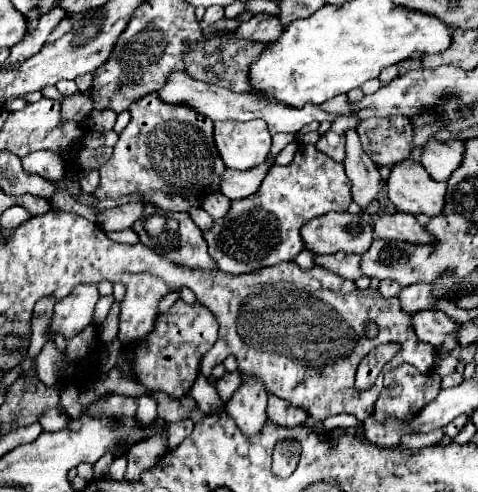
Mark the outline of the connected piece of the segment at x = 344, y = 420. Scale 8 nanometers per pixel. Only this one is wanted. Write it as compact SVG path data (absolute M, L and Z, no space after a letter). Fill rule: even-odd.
M336 414L336 416L326 418L322 424L324 424L326 430L330 430L330 428L336 428L336 426L340 426L340 428L352 428L352 426L358 426L360 421L356 416L352 416L352 414Z

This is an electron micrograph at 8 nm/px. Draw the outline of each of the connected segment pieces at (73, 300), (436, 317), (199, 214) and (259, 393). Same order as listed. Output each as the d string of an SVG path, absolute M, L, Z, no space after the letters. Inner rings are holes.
M80 284L68 296L58 300L54 306L52 322L46 330L48 340L54 340L56 334L62 334L64 338L78 336L92 322L92 314L98 298L100 294L96 286Z
M420 310L412 314L412 328L422 342L428 342L446 352L458 346L458 340L456 340L458 322L450 320L440 310Z
M202 208L192 210L192 212L190 212L190 216L192 216L192 220L194 220L194 222L196 222L196 224L198 224L202 230L206 230L206 228L208 228L208 226L214 222L214 220L212 220L212 218L210 218L210 216L208 216L208 214L202 210Z
M242 376L242 386L228 400L226 410L238 424L244 436L256 436L262 430L266 418L266 388L260 380Z

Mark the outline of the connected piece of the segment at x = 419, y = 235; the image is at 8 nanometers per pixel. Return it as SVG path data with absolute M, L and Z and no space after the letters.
M380 214L380 224L374 224L374 234L382 240L404 240L404 242L434 242L434 238L416 222L412 214Z

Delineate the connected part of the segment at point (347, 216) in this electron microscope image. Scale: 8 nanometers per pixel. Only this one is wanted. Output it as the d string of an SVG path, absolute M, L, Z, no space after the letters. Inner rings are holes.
M328 212L320 218L312 218L300 234L306 250L314 254L364 254L374 238L372 226L360 214L354 216L350 212Z

